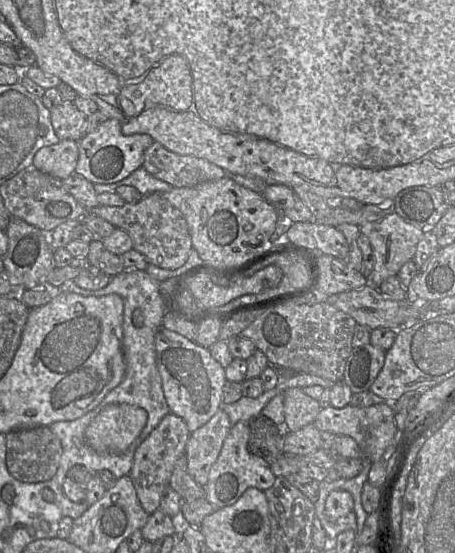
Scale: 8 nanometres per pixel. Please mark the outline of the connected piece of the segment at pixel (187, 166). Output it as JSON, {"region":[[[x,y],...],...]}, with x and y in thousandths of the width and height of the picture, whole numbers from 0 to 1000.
{"region":[[[341,255],[319,273],[312,302],[382,340],[429,336],[497,318],[490,304],[446,286],[376,275]]]}

